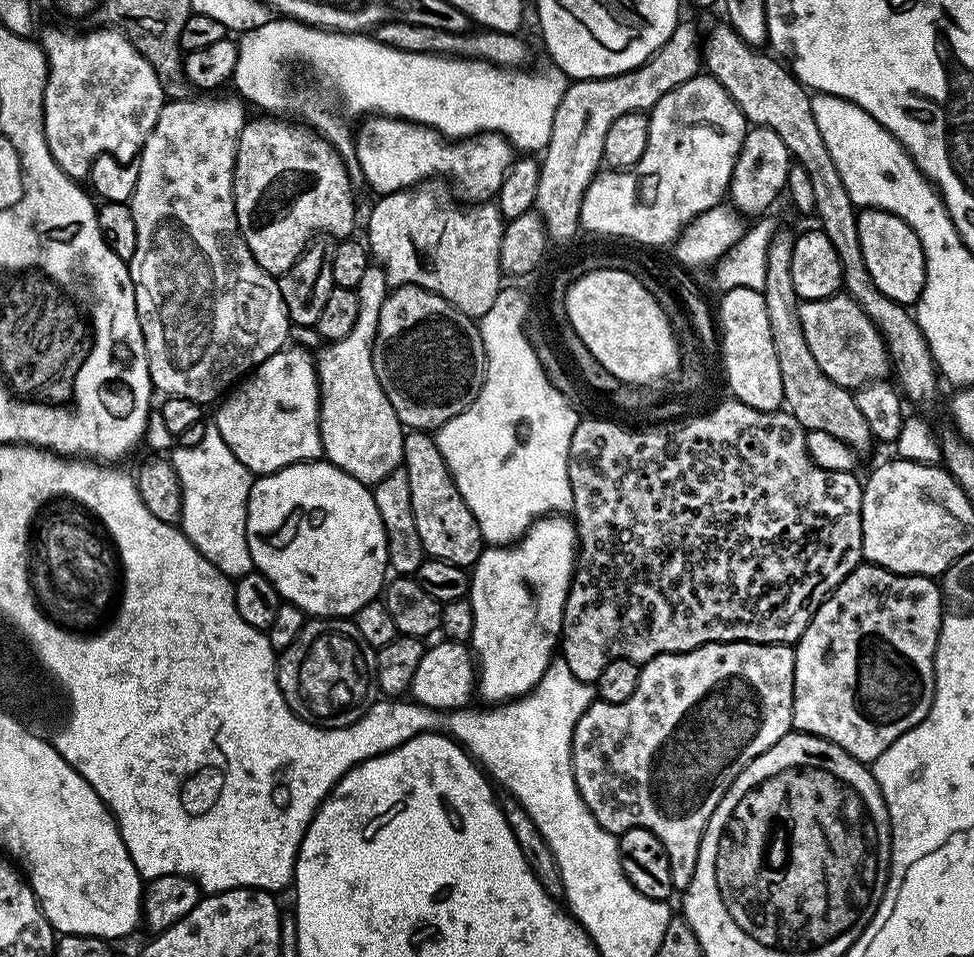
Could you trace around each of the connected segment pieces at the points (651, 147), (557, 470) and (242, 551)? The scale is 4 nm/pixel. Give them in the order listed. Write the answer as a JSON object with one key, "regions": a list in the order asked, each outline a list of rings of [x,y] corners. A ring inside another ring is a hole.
{"regions":[[[[697,74],[694,78],[682,82],[674,90],[670,90],[651,108],[648,125],[650,126],[650,138],[646,142],[646,154],[642,154],[642,158],[634,167],[623,170],[601,171],[590,182],[590,186],[582,198],[582,210],[580,211],[580,227],[585,233],[588,231],[597,232],[600,236],[625,236],[626,239],[637,240],[640,244],[667,244],[668,246],[679,239],[685,225],[691,223],[696,216],[704,211],[719,205],[728,196],[728,187],[732,181],[736,159],[742,150],[750,125],[742,114],[740,107],[734,102],[734,98],[730,98],[730,94],[726,94],[724,87],[713,76]]],[[[501,287],[494,306],[479,317],[484,343],[484,385],[474,402],[462,414],[435,429],[436,445],[466,502],[478,522],[481,541],[488,546],[511,546],[542,516],[564,514],[572,506],[568,473],[570,438],[582,416],[572,409],[572,400],[563,396],[546,378],[538,354],[528,341],[526,323],[528,300],[516,288]]],[[[215,426],[205,427],[202,442],[198,446],[173,447],[170,459],[174,470],[178,474],[178,482],[182,486],[182,514],[180,515],[179,527],[184,533],[184,537],[191,542],[194,547],[208,559],[222,575],[229,578],[239,578],[250,574],[254,570],[252,559],[250,558],[250,546],[246,538],[246,518],[248,517],[248,499],[252,489],[254,473],[242,466],[238,458],[222,442],[222,434],[218,434]]]]}

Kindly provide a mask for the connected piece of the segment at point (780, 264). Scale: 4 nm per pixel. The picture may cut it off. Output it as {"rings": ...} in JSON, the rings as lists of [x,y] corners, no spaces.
{"rings":[[[777,231],[768,247],[766,282],[762,289],[766,302],[766,318],[770,318],[770,338],[774,338],[774,354],[778,354],[778,374],[782,374],[783,407],[808,432],[823,430],[825,434],[834,434],[834,438],[849,444],[853,452],[863,454],[874,444],[874,437],[870,426],[866,426],[866,418],[862,418],[862,410],[858,410],[855,395],[849,389],[838,386],[838,382],[826,378],[826,374],[822,374],[822,366],[818,366],[810,345],[806,343],[806,334],[802,334],[802,301],[794,290],[794,274],[790,274],[793,254],[793,237]]]}

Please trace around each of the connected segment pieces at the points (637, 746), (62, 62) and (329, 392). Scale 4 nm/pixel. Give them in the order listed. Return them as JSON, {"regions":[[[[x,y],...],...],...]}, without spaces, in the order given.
{"regions":[[[[732,640],[728,644],[719,642],[704,644],[689,652],[671,652],[655,656],[648,660],[640,669],[638,687],[626,702],[606,702],[599,698],[593,699],[591,706],[578,718],[578,726],[574,728],[572,739],[572,765],[574,766],[574,782],[586,802],[586,806],[594,814],[598,826],[607,832],[619,834],[627,828],[645,828],[658,838],[662,838],[662,846],[666,846],[666,854],[670,854],[670,870],[672,871],[672,887],[676,890],[687,888],[690,878],[694,878],[694,866],[698,862],[698,850],[702,842],[702,834],[726,790],[742,774],[742,770],[758,754],[770,750],[792,727],[792,703],[794,702],[794,658],[795,651],[786,644],[748,644],[745,640]]],[[[103,26],[88,31],[92,32],[67,32],[64,28],[48,28],[38,36],[40,48],[48,59],[48,81],[44,91],[46,142],[54,162],[58,162],[63,172],[77,182],[89,175],[92,163],[100,155],[115,153],[116,148],[123,144],[143,145],[166,103],[158,74],[124,33]]],[[[369,263],[366,278],[360,292],[358,322],[346,338],[331,341],[315,357],[320,377],[320,437],[324,443],[323,459],[358,478],[358,482],[375,486],[395,468],[404,463],[404,438],[406,429],[401,424],[386,390],[374,374],[372,342],[376,339],[376,327],[390,285],[384,269]]]]}

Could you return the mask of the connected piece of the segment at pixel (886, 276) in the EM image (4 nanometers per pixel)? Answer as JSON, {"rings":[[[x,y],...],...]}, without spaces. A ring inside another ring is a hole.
{"rings":[[[865,208],[857,211],[856,218],[858,242],[862,244],[862,258],[866,258],[866,270],[870,270],[870,278],[874,278],[874,286],[878,286],[878,290],[882,290],[882,294],[886,294],[886,298],[894,302],[905,306],[915,305],[920,299],[926,282],[926,262],[922,242],[918,242],[918,234],[914,234],[914,230],[910,230],[910,226],[902,222],[902,218],[881,208]]]}

